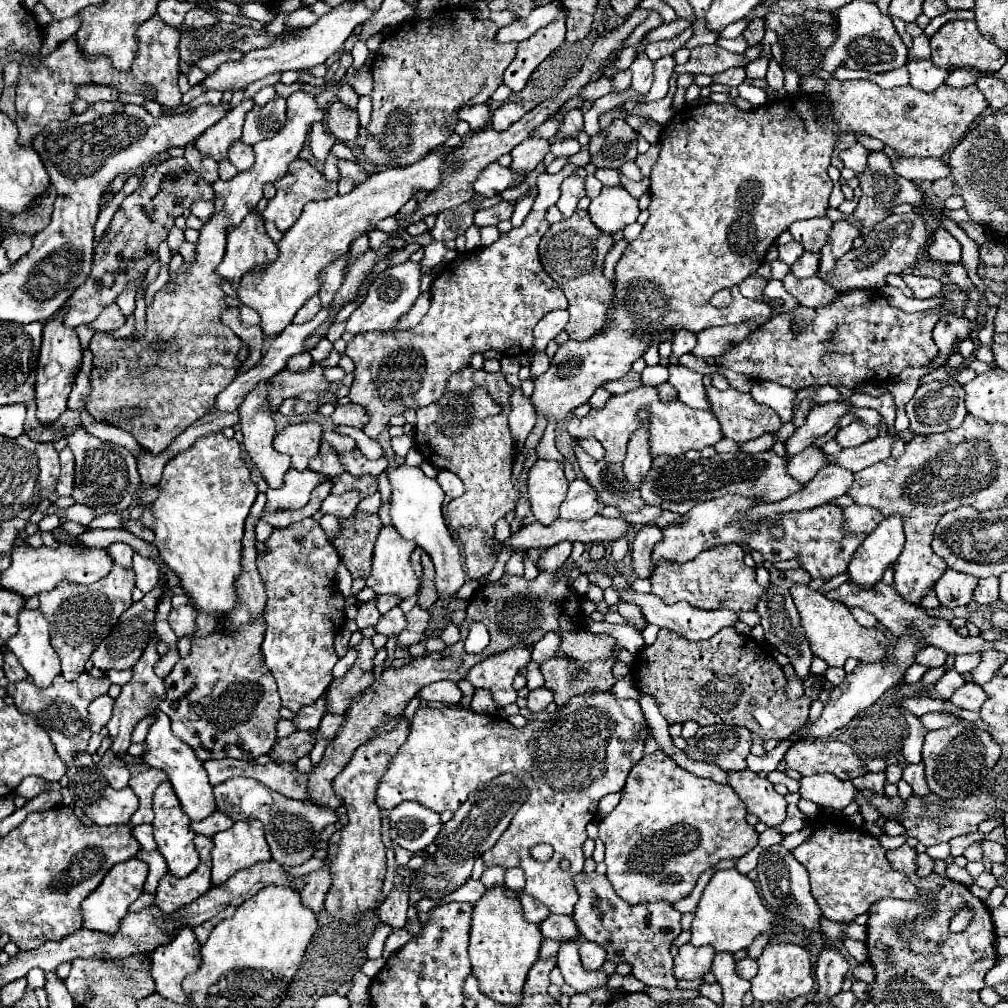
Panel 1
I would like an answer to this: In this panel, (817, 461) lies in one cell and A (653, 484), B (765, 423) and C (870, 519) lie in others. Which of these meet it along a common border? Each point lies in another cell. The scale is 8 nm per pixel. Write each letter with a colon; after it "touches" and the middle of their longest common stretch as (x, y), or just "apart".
A: touches (791, 475)
B: apart
C: apart

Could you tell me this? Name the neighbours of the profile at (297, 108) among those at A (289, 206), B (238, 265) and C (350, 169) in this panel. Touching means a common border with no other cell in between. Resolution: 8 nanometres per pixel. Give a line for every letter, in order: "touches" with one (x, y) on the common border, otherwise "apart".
A: touches (287, 170)
B: touches (225, 237)
C: apart

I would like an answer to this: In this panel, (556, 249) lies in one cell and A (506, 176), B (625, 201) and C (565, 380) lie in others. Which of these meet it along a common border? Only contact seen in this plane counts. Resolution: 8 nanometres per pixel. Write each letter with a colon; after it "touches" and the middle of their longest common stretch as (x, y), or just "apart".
A: apart
B: touches (595, 225)
C: touches (605, 319)

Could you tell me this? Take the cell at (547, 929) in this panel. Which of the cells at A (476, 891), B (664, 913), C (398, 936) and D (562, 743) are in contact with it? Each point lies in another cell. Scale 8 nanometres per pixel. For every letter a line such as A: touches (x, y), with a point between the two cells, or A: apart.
A: apart
B: touches (575, 926)
C: apart
D: touches (561, 914)

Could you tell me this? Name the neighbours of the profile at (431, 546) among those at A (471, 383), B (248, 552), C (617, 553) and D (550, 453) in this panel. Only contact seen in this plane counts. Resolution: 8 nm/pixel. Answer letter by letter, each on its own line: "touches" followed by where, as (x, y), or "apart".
A: touches (456, 541)
B: apart
C: apart
D: apart

